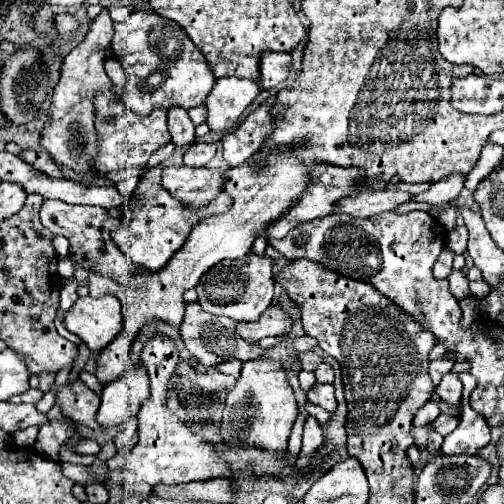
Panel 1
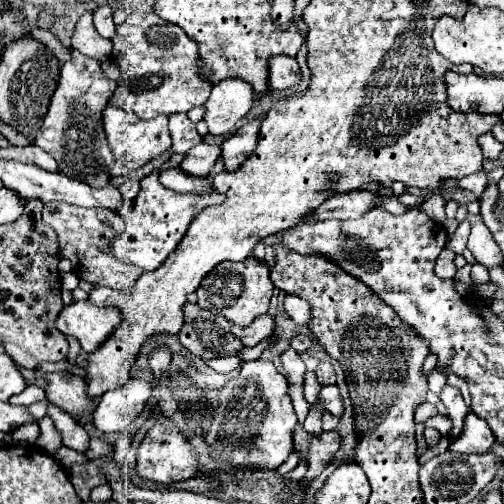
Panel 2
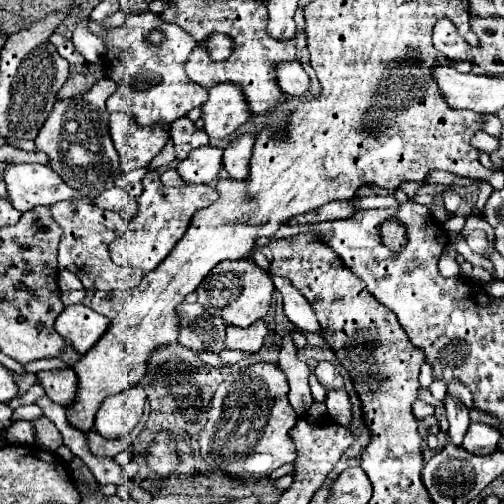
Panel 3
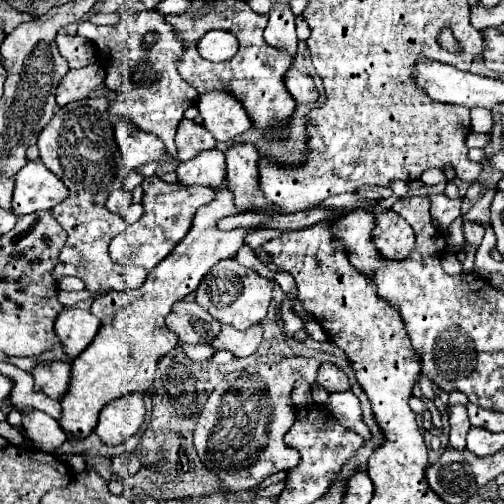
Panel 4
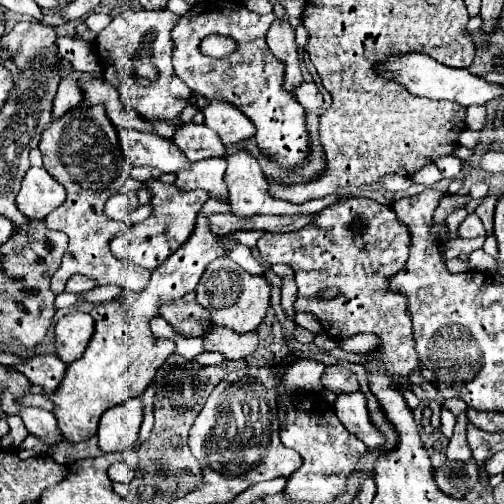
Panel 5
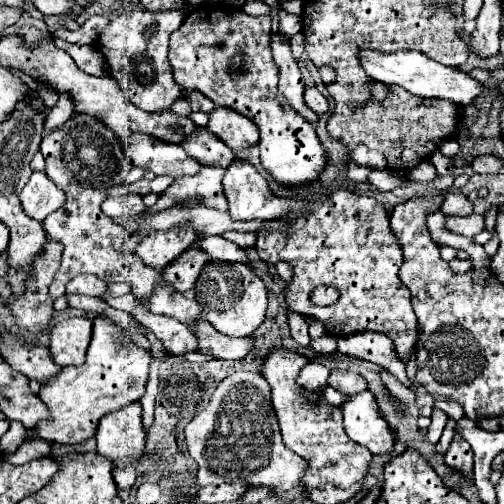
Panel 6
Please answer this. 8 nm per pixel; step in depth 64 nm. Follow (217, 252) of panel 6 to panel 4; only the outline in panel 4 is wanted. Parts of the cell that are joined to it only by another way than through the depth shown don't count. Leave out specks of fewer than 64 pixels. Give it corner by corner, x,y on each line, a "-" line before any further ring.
244,246
244,248
240,248
238,250
238,254
236,254
236,260
242,264
242,266
248,266
250,270
254,270
256,274
260,274
260,276
266,276
266,278
270,278
270,270
254,256
254,252
252,252
252,248
250,246

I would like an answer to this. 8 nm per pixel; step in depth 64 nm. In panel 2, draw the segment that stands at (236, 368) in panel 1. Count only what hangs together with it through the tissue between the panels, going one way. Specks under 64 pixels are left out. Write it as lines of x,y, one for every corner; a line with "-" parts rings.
226,356
226,358
214,358
206,362
210,368
214,368
216,372
232,372
240,366
240,358
236,356

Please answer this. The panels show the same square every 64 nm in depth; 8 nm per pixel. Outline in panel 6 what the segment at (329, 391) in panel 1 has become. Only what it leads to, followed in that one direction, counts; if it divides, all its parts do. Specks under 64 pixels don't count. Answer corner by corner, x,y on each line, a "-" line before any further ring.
370,390
350,396
342,404
346,434
366,446
372,454
390,454
396,442
394,430
382,418
378,402

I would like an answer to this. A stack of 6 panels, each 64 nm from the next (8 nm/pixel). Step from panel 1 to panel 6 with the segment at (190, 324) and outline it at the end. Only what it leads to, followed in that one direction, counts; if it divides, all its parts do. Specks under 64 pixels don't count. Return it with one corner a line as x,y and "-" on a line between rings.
74,114
68,124
64,124
64,128
50,132
42,138
40,152
46,160
46,176
66,192
64,206
44,220
44,230
48,238
64,246
60,268
54,274
54,282
50,284
50,298
56,300
64,296
68,280
80,272
86,272
96,274
106,282
132,284
132,292
138,298
148,300
154,314
178,318
186,326
190,326
192,320
200,318
202,306
196,300
186,300
180,292
164,282
160,272
148,268
136,254
128,252
124,244
130,238
130,232
112,222
100,210
100,204
106,200
106,190
110,186
124,184
126,174
132,168
132,160
124,156
124,146
120,148
116,136
104,124
100,124
100,120
86,114

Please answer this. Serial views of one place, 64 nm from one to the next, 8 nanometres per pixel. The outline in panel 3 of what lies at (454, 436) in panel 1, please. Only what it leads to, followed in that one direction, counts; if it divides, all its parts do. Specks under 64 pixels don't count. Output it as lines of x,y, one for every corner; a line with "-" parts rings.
470,424
466,436
464,436
464,448
478,456
488,456
498,450
500,432
496,428
488,428
486,424

